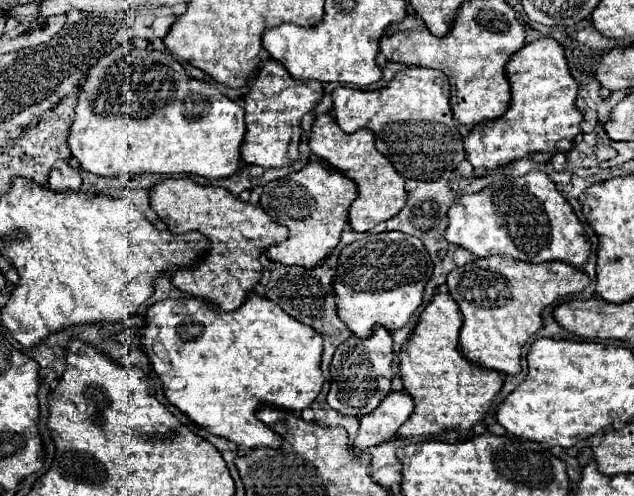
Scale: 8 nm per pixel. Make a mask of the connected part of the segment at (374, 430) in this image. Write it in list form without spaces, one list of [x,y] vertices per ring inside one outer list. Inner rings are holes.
[[[406,391],[388,393],[388,397],[380,403],[376,411],[360,417],[360,431],[354,441],[354,449],[364,451],[372,445],[380,445],[396,437],[398,429],[412,413],[414,413],[414,403]]]

